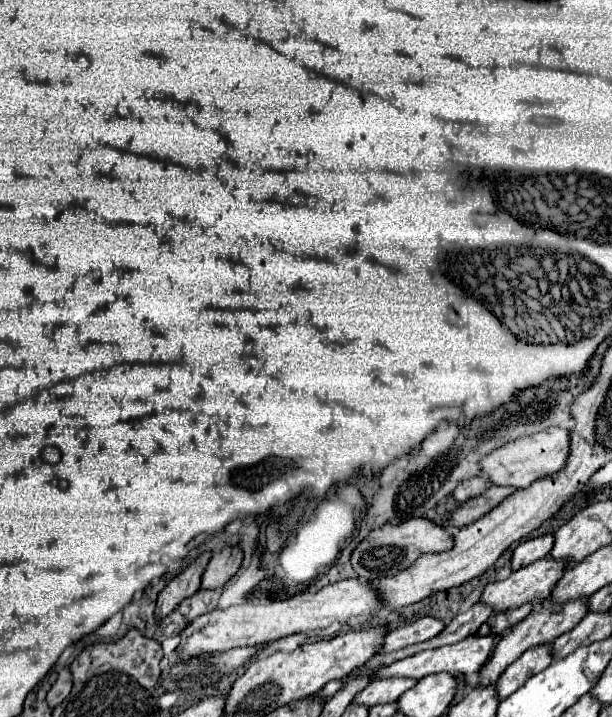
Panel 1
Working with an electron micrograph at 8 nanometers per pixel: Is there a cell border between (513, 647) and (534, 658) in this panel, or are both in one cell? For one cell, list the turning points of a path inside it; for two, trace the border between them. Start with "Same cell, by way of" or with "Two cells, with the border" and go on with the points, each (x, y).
Two cells, with the border (495, 684), (499, 677), (508, 669), (508, 666), (518, 660), (526, 650), (540, 644), (552, 645)

